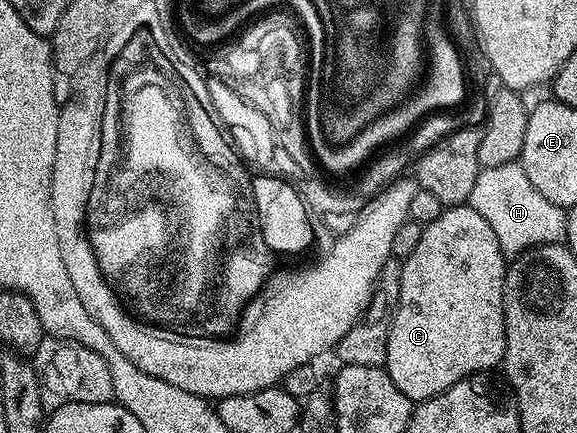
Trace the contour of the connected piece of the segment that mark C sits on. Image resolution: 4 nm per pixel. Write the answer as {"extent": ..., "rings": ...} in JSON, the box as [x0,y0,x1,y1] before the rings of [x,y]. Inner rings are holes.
{"extent":[385,205,509,401],"rings":[[[470,205],[444,209],[437,221],[424,226],[417,249],[402,260],[402,265],[399,304],[390,316],[387,328],[385,369],[393,385],[397,385],[405,397],[422,401],[457,385],[457,381],[490,372],[490,367],[498,368],[503,361],[507,340],[503,290],[509,263],[501,245],[497,245],[497,233],[489,229],[489,221]]]}

